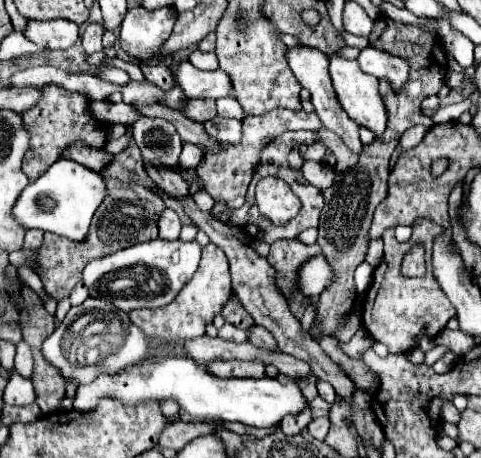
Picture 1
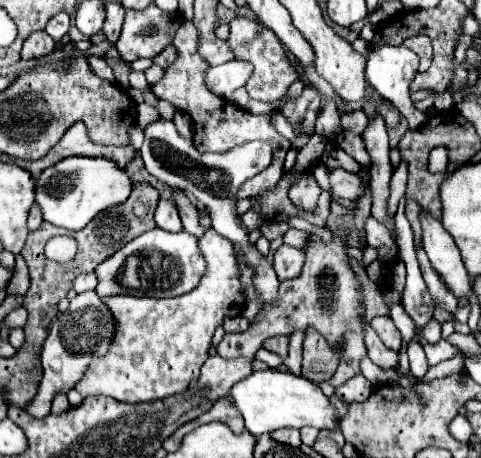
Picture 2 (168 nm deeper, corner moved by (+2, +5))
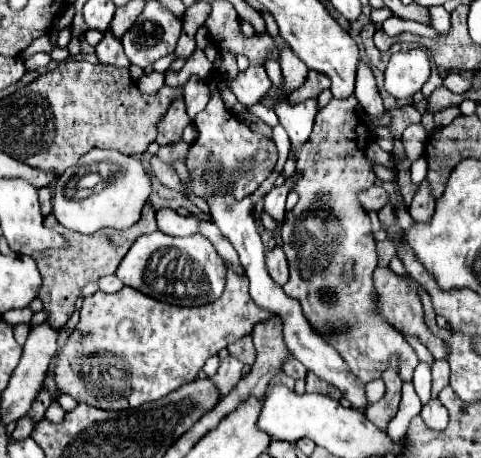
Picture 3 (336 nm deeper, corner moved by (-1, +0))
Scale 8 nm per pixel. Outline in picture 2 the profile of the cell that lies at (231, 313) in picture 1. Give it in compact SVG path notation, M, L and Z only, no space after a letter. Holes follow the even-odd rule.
M240 314L240 316L236 316L236 318L224 318L224 330L226 332L244 332L246 328L248 328L248 320Z

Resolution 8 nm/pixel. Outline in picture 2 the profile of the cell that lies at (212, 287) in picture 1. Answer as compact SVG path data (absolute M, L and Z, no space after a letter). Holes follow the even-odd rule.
M210 228L198 240L198 248L206 260L206 272L192 294L166 300L134 296L104 298L104 304L118 322L116 336L108 354L94 360L76 384L82 396L102 394L120 402L152 402L184 392L190 380L200 376L216 326L222 324L224 316L238 316L242 312L244 294L236 274L238 266L232 244Z

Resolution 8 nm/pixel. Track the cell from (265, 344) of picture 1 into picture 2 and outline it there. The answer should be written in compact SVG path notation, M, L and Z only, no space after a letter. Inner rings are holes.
M274 336L274 338L268 338L264 342L264 348L270 350L270 352L276 352L278 356L286 358L288 356L288 336Z

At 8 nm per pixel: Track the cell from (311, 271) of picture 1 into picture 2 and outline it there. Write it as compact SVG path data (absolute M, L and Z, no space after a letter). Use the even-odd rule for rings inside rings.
M282 244L274 254L274 270L278 274L278 280L292 280L300 276L300 270L304 266L304 250L292 248Z

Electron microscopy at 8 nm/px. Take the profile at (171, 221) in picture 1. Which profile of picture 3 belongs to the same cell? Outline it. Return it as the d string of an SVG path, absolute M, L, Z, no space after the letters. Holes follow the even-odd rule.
M173 209L157 211L157 225L159 225L159 231L163 231L165 235L175 235L175 237L195 235L199 233L199 223L201 223L201 217L195 213L181 217Z

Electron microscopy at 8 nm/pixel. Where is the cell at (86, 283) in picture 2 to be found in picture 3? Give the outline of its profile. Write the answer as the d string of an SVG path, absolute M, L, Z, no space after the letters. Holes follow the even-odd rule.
M109 275L109 277L103 277L99 279L99 289L105 291L105 293L115 293L115 291L121 291L125 285L119 283L117 275Z

